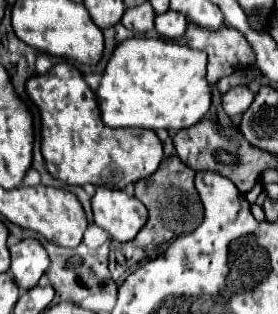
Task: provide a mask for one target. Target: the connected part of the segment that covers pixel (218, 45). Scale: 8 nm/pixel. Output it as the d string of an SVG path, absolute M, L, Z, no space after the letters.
M191 23L185 35L189 37L189 47L205 51L209 55L209 83L215 83L217 79L231 75L233 71L255 65L255 53L251 51L247 39L231 27L221 27L219 31L209 33L207 29Z

